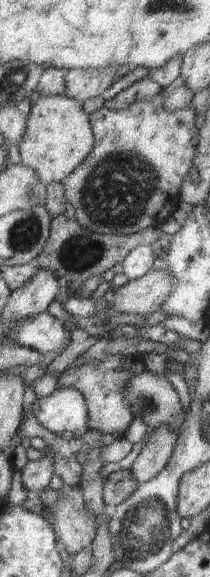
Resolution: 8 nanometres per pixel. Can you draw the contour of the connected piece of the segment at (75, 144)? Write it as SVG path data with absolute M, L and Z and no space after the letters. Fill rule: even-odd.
M66 93L41 96L31 107L26 130L19 144L21 163L33 168L39 181L48 186L53 182L64 182L69 174L92 152L94 135L89 114L76 99Z

